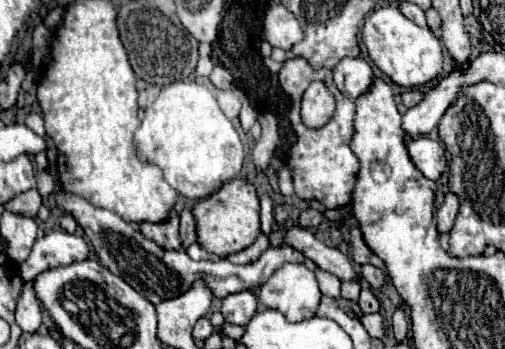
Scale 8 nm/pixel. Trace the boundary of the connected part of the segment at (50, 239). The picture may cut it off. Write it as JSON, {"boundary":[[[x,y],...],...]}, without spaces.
{"boundary":[[[62,230],[48,232],[44,238],[36,240],[30,256],[18,266],[22,280],[34,280],[38,274],[86,260],[90,246],[82,236],[68,234]]]}

